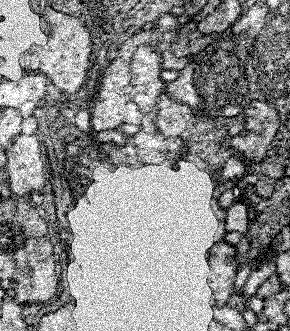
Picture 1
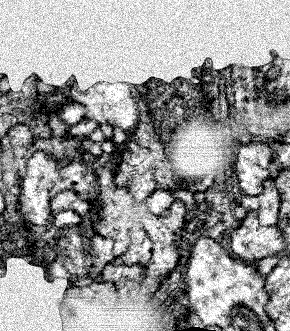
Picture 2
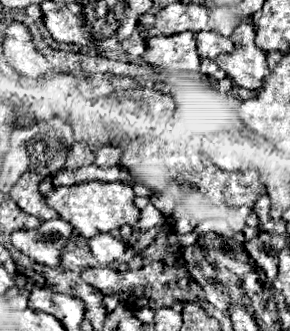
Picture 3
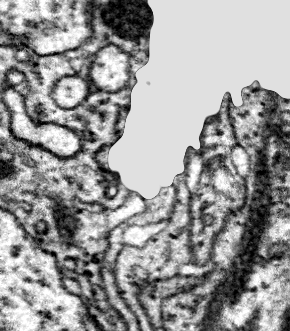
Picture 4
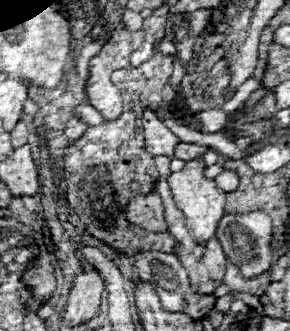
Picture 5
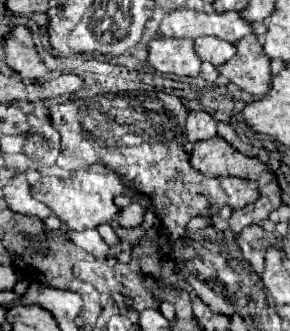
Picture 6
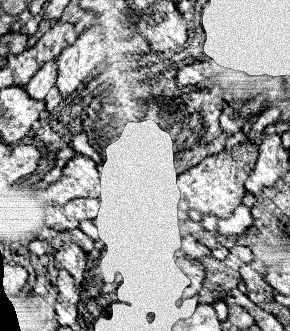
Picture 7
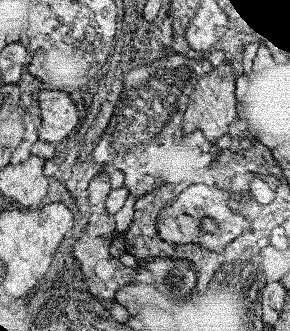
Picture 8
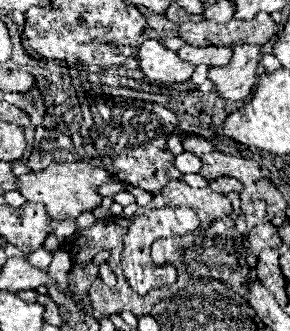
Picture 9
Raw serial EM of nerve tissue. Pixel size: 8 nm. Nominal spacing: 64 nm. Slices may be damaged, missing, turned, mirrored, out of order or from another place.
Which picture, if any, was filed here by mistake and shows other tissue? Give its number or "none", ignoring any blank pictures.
4

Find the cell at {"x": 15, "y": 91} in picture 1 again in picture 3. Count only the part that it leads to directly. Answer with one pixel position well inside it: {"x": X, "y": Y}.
{"x": 247, "y": 65}

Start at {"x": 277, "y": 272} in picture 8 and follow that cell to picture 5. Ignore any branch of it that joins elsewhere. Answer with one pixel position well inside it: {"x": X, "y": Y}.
{"x": 286, "y": 92}

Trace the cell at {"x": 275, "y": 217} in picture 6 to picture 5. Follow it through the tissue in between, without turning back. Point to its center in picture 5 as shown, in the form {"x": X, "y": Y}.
{"x": 134, "y": 20}

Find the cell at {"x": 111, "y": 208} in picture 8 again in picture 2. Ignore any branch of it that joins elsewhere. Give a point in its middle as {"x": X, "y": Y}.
{"x": 160, "y": 201}

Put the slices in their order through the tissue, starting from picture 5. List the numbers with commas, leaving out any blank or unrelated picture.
5, 3, 6, 7, 1, 2, 9, 8

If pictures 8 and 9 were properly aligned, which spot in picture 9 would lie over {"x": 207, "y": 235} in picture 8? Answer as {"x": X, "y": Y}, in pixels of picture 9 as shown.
{"x": 167, "y": 257}

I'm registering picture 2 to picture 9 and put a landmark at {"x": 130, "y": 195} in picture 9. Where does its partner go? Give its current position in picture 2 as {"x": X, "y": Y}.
{"x": 114, "y": 149}

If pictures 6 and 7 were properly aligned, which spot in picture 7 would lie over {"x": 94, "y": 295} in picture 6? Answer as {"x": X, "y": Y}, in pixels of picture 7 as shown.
{"x": 246, "y": 279}

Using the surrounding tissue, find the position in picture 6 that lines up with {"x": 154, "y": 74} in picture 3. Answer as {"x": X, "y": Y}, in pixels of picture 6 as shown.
{"x": 162, "y": 78}

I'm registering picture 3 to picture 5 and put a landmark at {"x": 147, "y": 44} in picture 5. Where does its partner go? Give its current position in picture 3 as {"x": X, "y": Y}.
{"x": 269, "y": 214}

